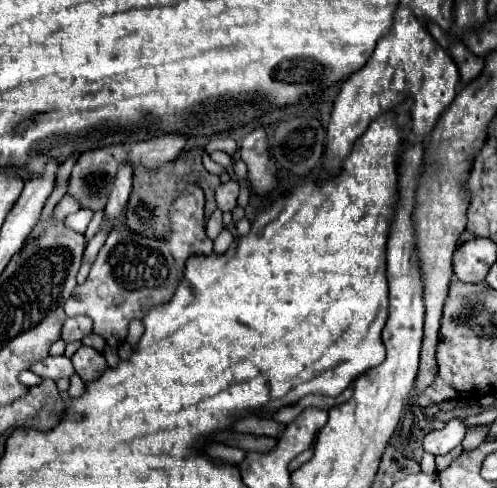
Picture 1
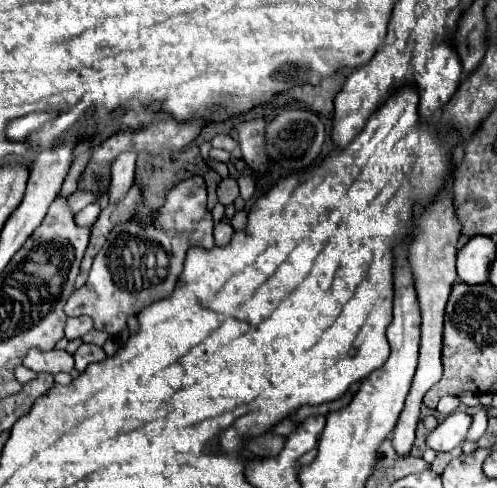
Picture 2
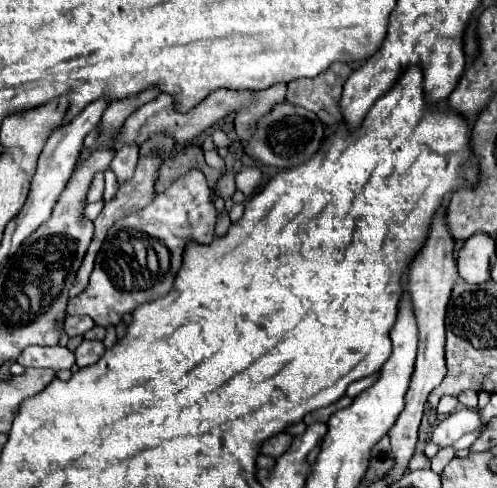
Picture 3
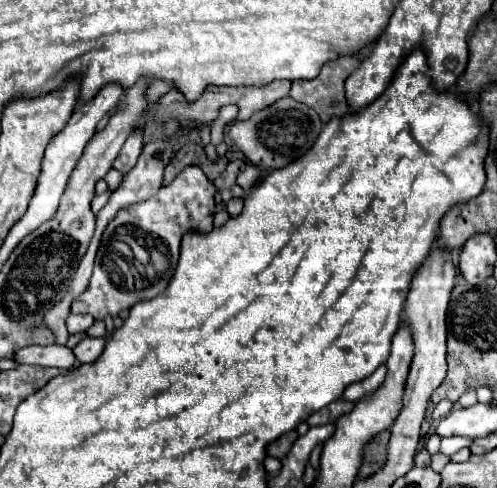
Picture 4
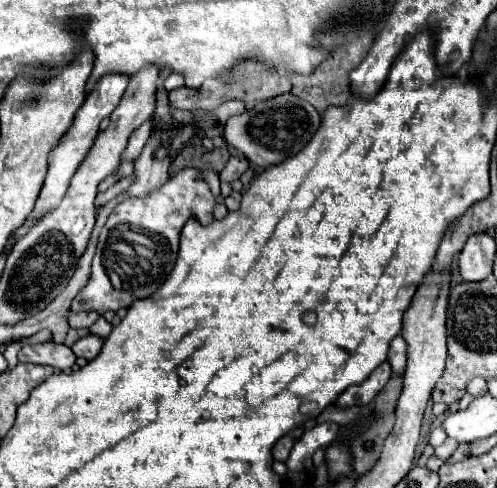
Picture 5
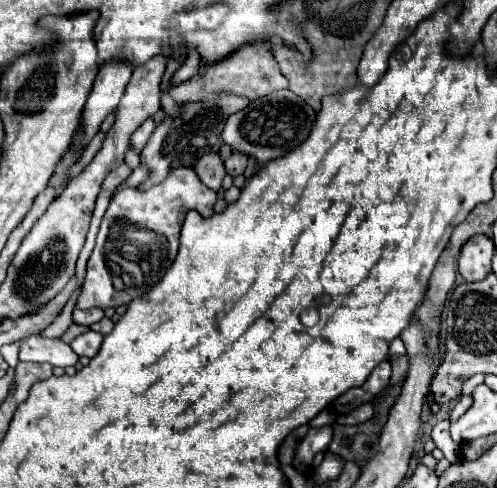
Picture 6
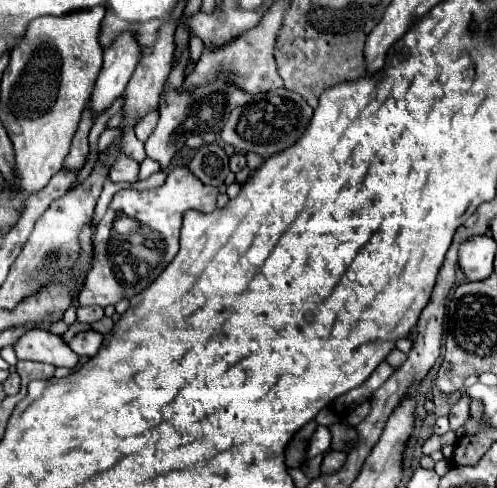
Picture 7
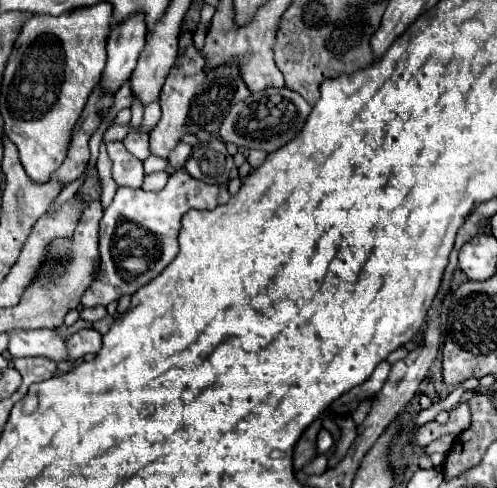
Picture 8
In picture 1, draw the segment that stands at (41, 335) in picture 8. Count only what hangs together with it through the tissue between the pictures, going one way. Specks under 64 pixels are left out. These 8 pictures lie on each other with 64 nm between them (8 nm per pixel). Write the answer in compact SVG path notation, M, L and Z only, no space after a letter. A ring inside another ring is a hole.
M46 356L38 362L34 362L30 366L30 370L34 374L38 374L40 378L52 378L52 380L58 380L58 378L70 378L74 374L74 366L72 366L72 360L68 356Z

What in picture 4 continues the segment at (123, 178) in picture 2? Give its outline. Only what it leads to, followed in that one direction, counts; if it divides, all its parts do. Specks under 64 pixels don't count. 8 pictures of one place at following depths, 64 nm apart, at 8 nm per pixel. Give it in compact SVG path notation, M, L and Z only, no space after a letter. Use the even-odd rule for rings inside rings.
M144 130L132 132L132 134L128 136L124 148L120 150L120 156L116 158L114 168L120 170L120 172L128 172L128 170L136 164L138 156L140 156L140 152L142 152L142 142L144 142Z

